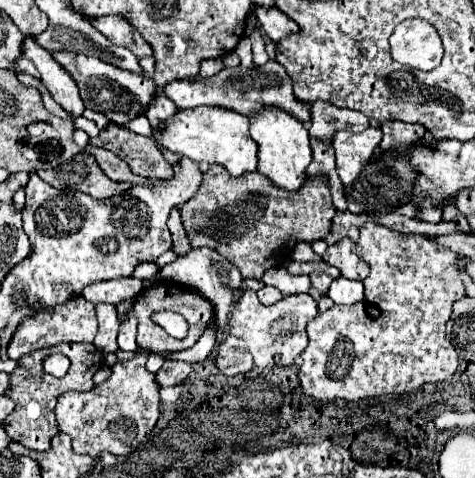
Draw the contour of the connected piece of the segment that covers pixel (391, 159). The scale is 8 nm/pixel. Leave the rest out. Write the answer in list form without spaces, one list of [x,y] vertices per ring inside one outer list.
[[[403,121],[385,123],[381,125],[381,129],[383,129],[383,139],[379,143],[375,159],[359,173],[353,185],[345,187],[351,213],[381,215],[381,213],[389,213],[389,209],[395,211],[399,205],[413,201],[413,187],[419,177],[419,171],[401,153],[407,153],[419,147],[427,129],[423,125],[413,125],[413,123],[403,123]]]

